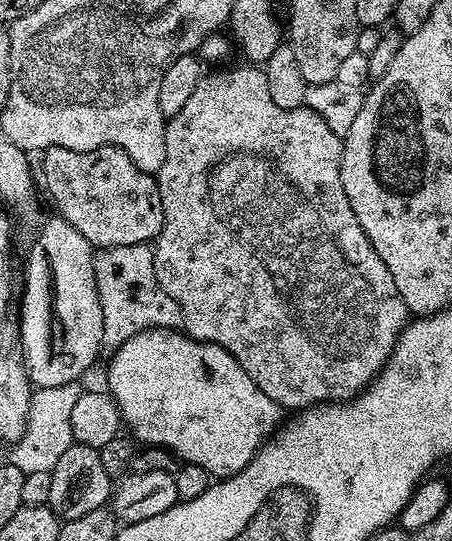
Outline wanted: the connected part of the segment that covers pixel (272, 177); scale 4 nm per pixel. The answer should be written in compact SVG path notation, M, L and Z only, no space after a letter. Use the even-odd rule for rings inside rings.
M256 64L239 65L234 67L233 70L220 70L217 74L205 73L200 79L198 88L194 88L190 100L186 100L186 104L182 104L182 112L178 112L173 118L167 119L164 128L166 160L162 160L162 168L158 171L164 219L162 220L162 232L155 238L152 252L156 279L166 292L166 296L170 296L170 300L174 300L174 304L178 304L183 333L187 334L189 338L198 339L199 342L213 342L224 348L226 352L230 352L230 356L234 356L234 360L238 360L238 364L242 364L246 376L250 376L250 380L254 380L254 384L258 384L258 388L262 388L262 392L266 392L266 396L270 396L270 400L277 402L285 411L299 412L309 406L318 406L325 402L347 402L349 398L355 398L360 391L368 389L368 385L376 377L377 372L384 367L384 362L390 356L398 336L404 331L410 315L402 296L398 296L398 288L394 288L394 276L390 276L390 268L386 268L386 264L382 264L382 256L378 256L378 252L374 252L374 244L370 244L366 232L362 232L362 224L358 224L358 216L354 216L354 208L350 208L346 188L342 188L340 165L342 164L344 143L341 138L334 132L330 132L330 127L326 125L326 120L322 120L322 116L318 116L305 105L293 110L278 108L278 104L274 104L274 100L270 100L270 88L266 84L263 69Z

